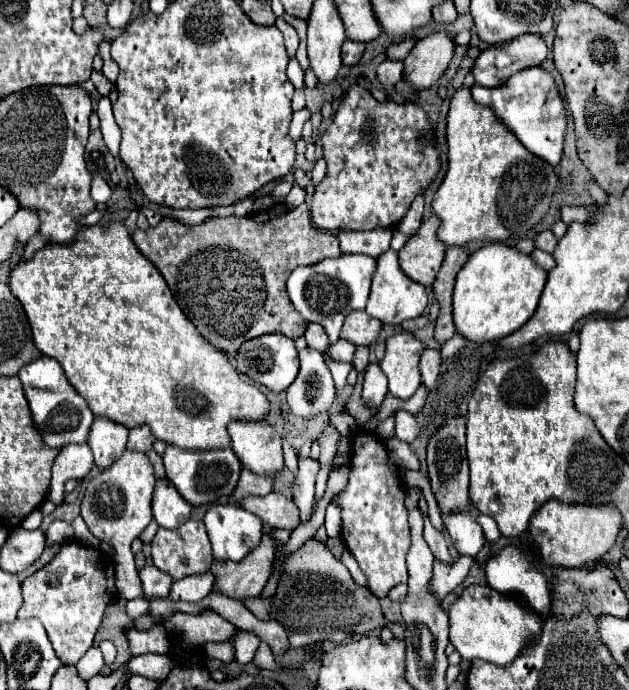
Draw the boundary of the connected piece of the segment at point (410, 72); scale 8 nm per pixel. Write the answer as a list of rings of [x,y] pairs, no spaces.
[[[432,31],[420,39],[404,59],[404,81],[416,89],[432,87],[454,57],[454,37],[448,31]]]

